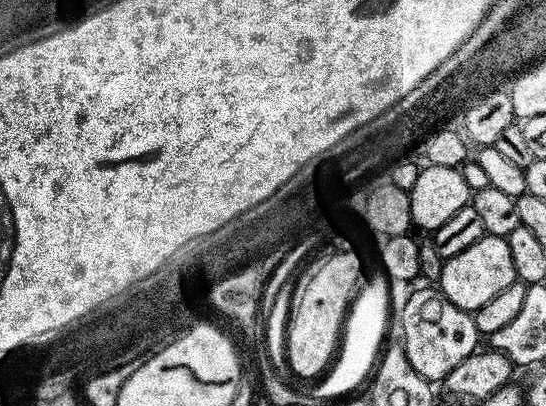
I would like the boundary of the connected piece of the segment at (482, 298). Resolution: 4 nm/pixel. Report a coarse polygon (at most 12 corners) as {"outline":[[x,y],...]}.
{"outline":[[483,233],[443,261],[440,289],[473,312],[517,278],[510,242]]}

